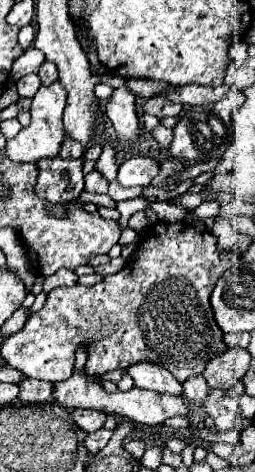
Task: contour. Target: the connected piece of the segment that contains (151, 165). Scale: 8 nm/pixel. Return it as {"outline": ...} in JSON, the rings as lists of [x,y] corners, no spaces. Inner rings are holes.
{"outline":[[[135,155],[119,167],[119,183],[123,187],[145,187],[159,175],[159,161],[149,155]]]}

